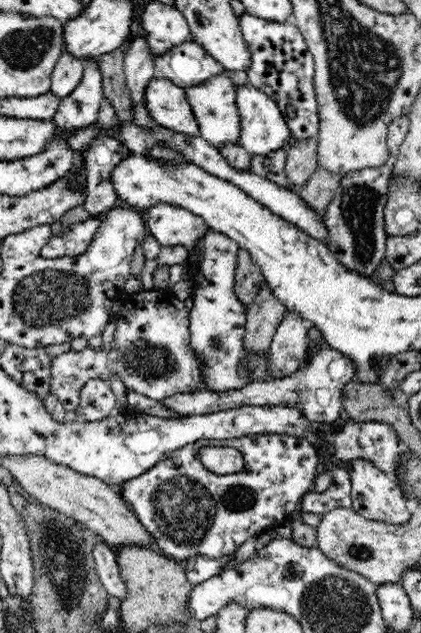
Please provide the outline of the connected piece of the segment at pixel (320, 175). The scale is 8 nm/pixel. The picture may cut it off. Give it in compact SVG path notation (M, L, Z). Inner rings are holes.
M318 164L315 174L307 180L307 184L301 188L299 195L311 210L323 217L327 206L331 204L331 200L339 188L341 178L343 176L340 174L327 172Z

